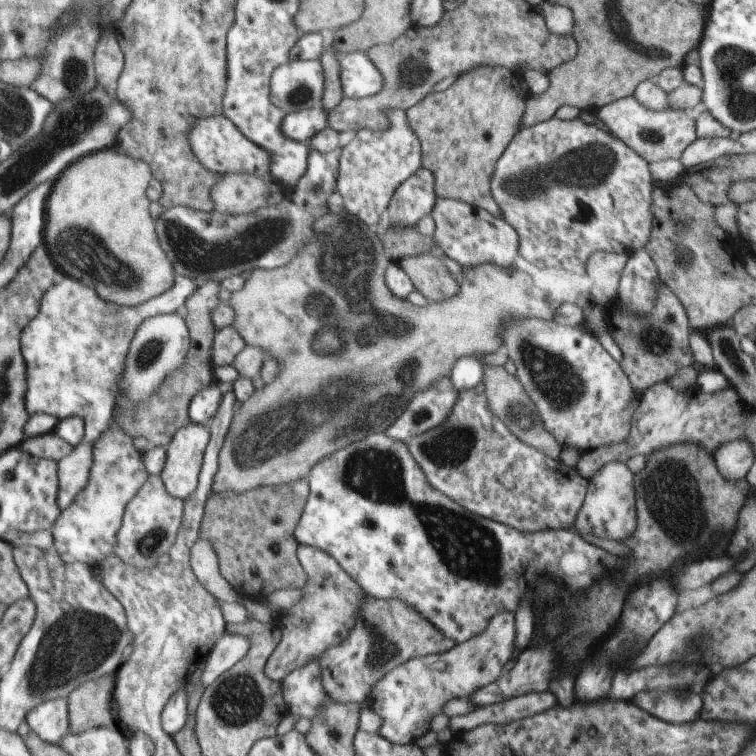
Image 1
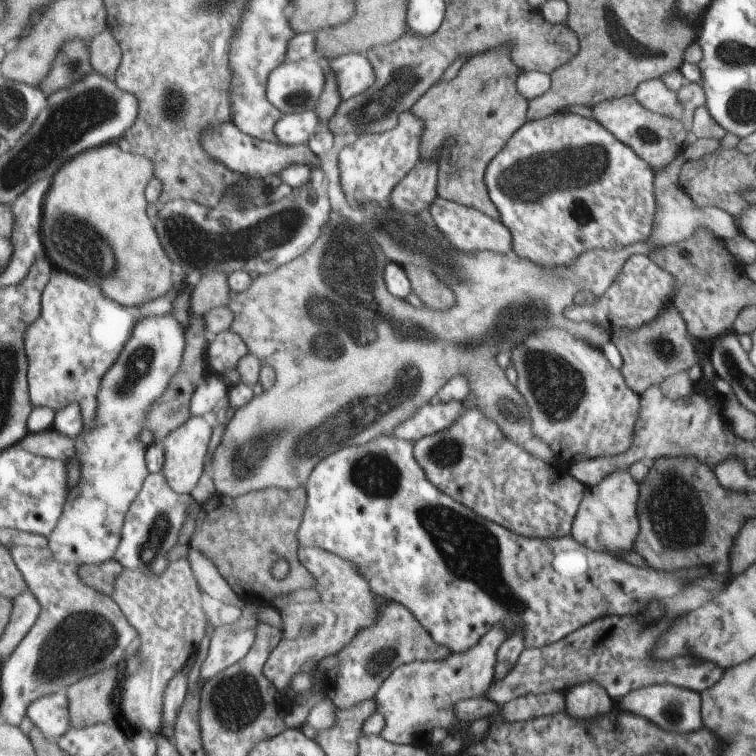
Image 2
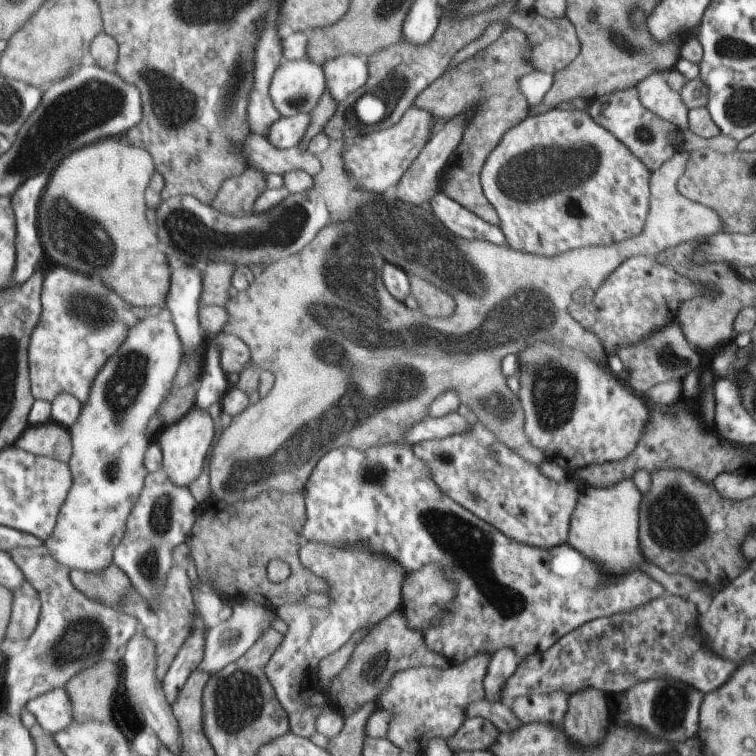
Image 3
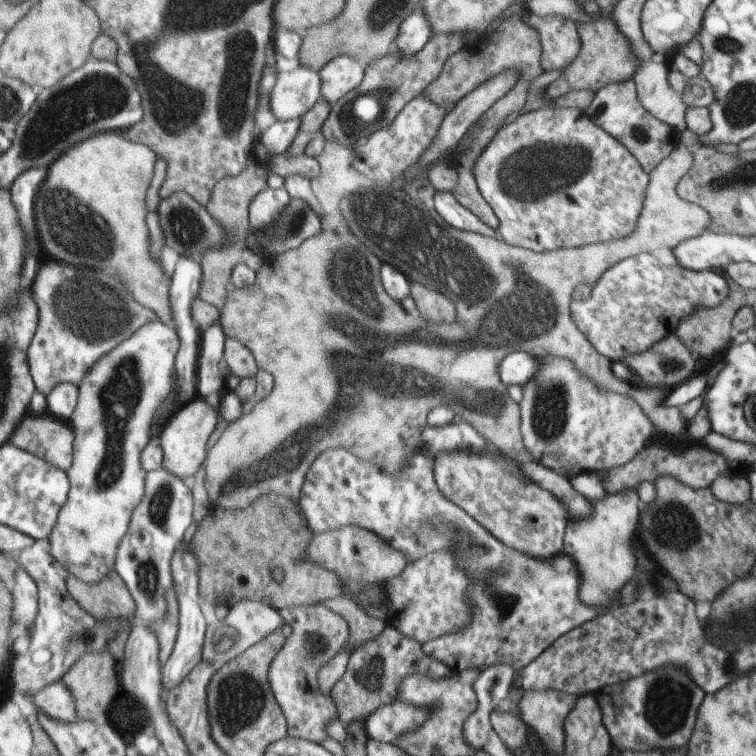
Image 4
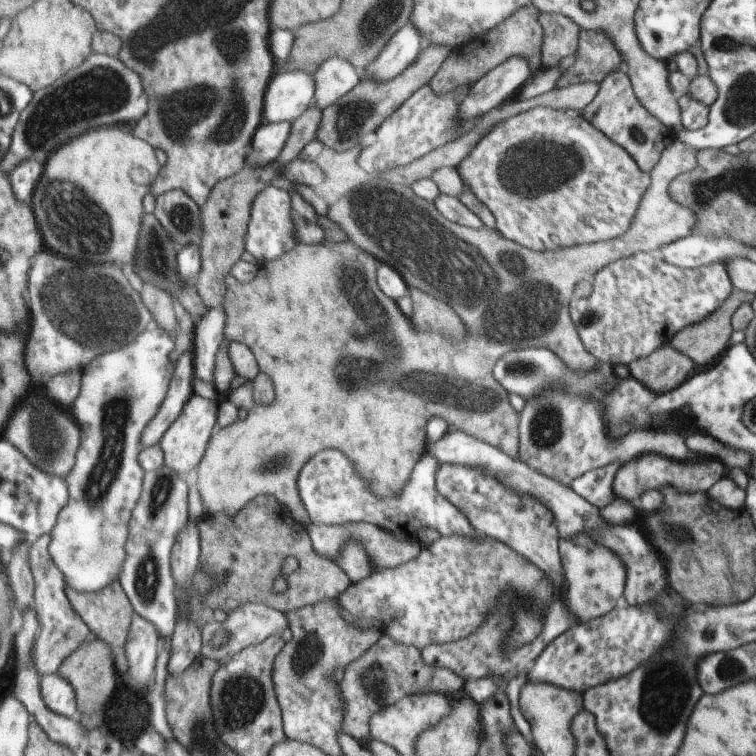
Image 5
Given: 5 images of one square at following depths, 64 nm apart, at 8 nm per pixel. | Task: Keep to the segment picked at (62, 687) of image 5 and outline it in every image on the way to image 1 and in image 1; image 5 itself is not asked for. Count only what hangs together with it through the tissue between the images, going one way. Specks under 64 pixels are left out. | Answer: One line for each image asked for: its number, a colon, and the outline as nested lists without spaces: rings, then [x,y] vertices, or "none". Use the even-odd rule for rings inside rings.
1: [[[57,698],[57,700],[41,704],[39,710],[31,712],[31,716],[29,716],[29,728],[43,742],[53,744],[53,746],[61,746],[63,738],[67,738],[71,734],[69,700]]]
2: [[[57,692],[37,700],[29,708],[27,718],[31,720],[33,728],[37,726],[47,740],[59,742],[73,728],[69,696],[63,692]]]
3: [[[57,688],[33,700],[27,710],[35,716],[37,724],[41,724],[51,736],[67,730],[75,722],[75,708],[69,692],[65,688]]]
4: [[[63,680],[51,684],[41,694],[37,694],[29,708],[39,714],[45,714],[51,720],[57,720],[61,724],[73,724],[75,720],[79,720],[75,694]]]

